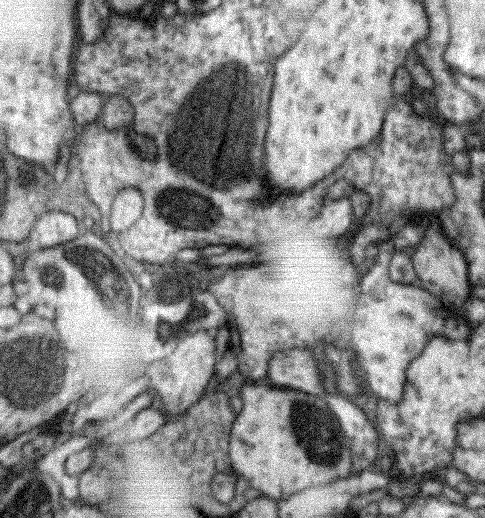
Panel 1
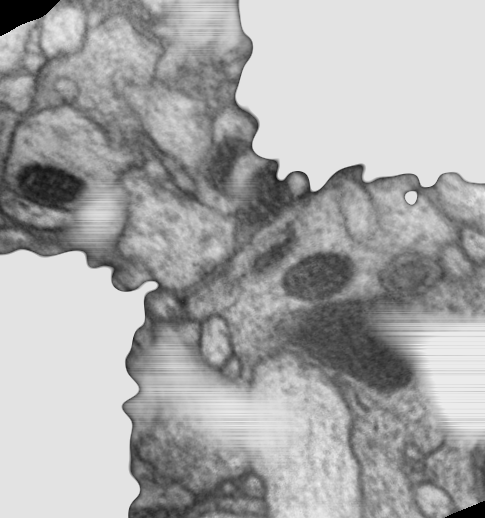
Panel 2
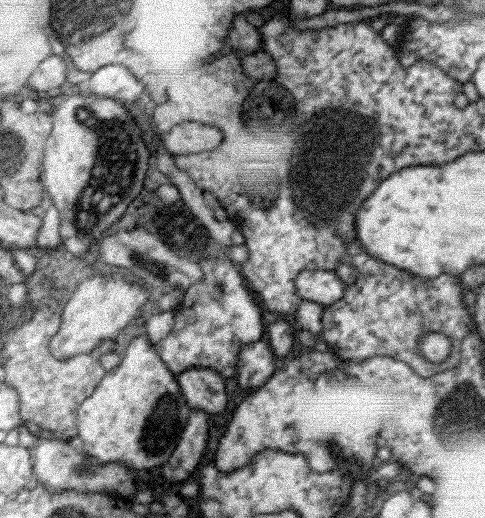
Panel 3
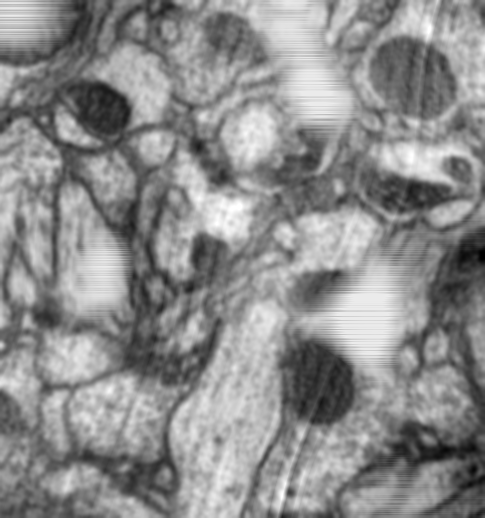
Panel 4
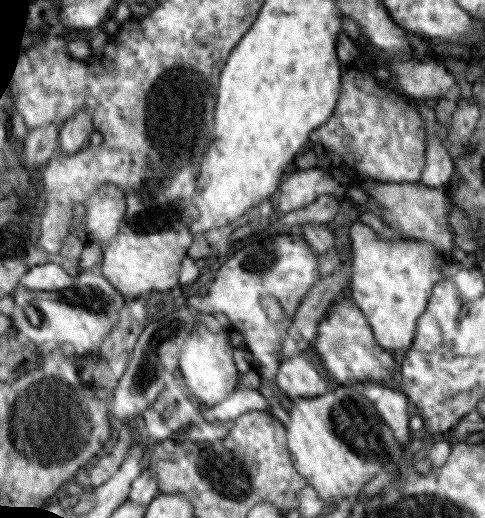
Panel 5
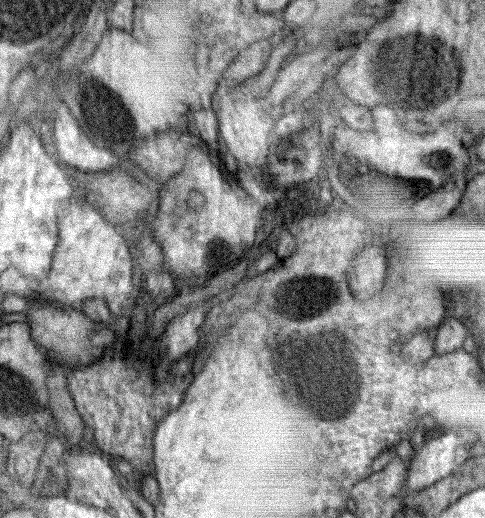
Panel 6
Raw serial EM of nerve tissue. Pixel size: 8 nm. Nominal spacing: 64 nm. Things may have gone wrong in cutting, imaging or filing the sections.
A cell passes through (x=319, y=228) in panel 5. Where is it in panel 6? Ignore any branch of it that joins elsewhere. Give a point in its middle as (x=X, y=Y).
(x=159, y=282)

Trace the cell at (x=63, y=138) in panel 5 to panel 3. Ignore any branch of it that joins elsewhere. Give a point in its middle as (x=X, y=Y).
(x=261, y=65)

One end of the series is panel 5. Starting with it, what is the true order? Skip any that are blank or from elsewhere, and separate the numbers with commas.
5, 4, 6, 1, 2, 3

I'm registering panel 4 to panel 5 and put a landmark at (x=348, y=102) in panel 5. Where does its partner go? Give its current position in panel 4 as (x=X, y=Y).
(x=155, y=431)

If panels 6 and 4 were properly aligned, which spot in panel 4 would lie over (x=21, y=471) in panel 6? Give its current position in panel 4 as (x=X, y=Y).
(x=0, y=496)

